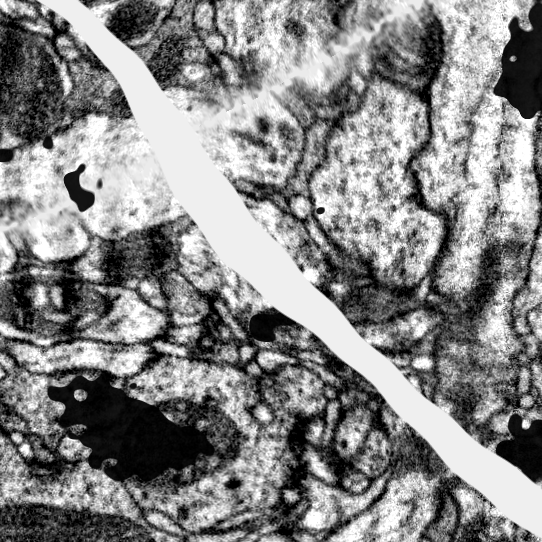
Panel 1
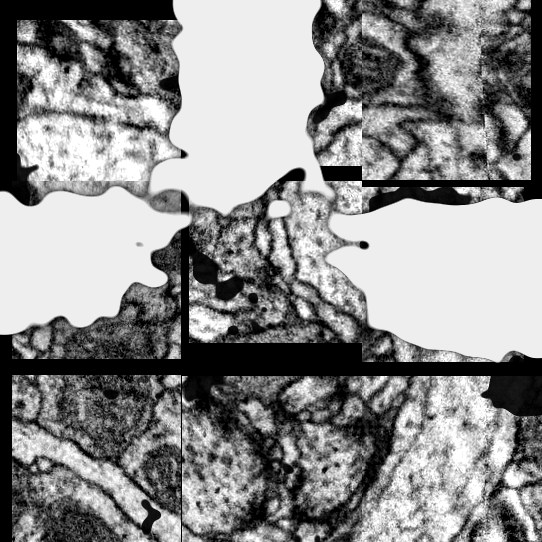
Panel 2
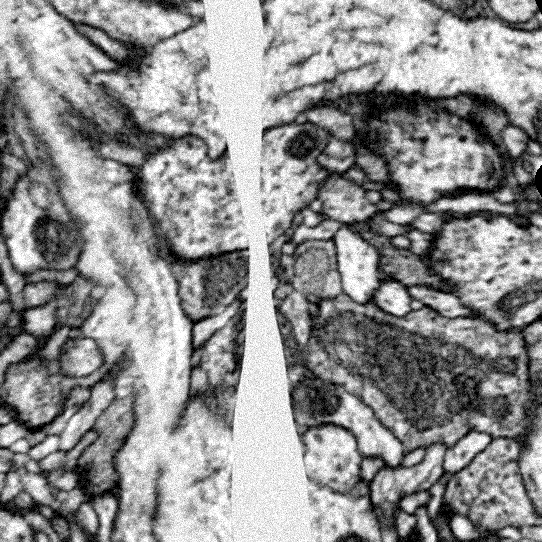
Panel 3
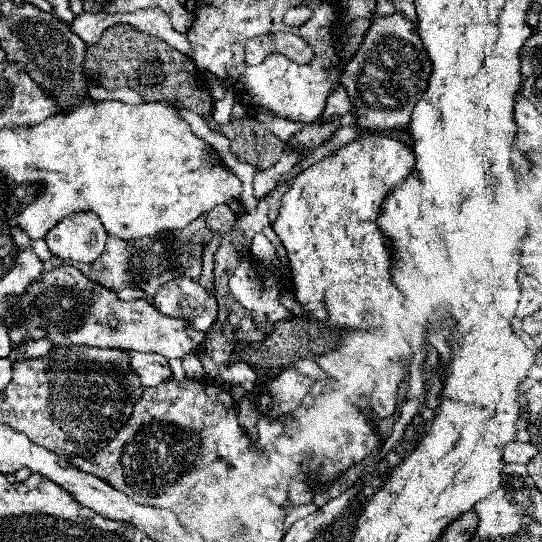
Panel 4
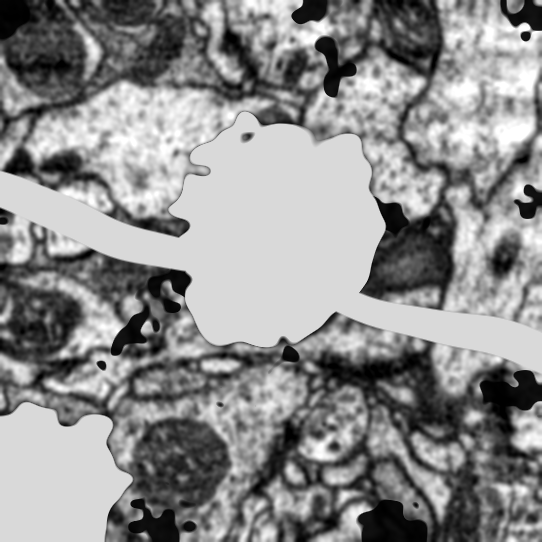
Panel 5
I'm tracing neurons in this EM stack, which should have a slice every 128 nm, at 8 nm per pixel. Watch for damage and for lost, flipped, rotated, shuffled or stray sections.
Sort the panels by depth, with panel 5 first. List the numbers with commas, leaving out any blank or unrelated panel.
5, 1, 4, 2, 3

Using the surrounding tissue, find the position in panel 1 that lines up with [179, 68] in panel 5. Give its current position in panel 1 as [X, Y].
[182, 74]

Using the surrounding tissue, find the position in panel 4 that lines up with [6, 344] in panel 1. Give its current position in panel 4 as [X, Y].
[8, 344]

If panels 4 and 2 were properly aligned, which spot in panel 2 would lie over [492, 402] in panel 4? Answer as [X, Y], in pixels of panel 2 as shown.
[482, 416]

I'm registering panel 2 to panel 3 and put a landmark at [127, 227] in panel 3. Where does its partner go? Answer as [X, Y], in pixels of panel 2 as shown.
[344, 127]

